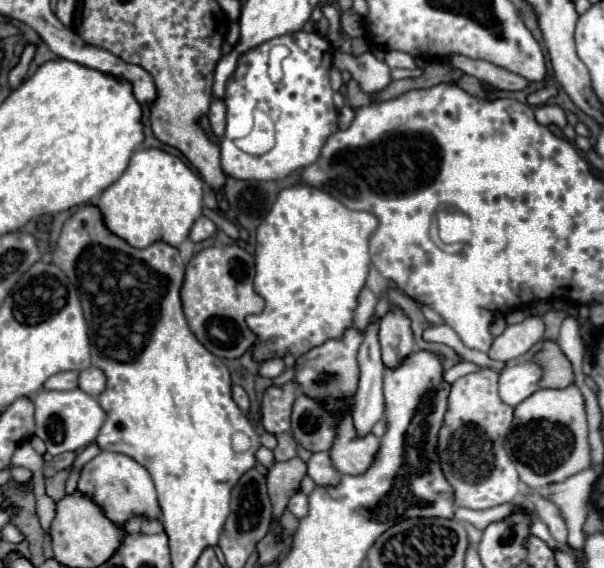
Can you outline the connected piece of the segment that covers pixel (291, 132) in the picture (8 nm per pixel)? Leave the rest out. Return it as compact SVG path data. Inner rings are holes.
M303 30L289 32L289 34L277 36L273 40L267 40L239 56L237 70L227 80L227 88L225 88L225 96L223 96L223 100L227 104L227 130L225 130L219 146L221 146L221 168L227 176L235 176L239 180L279 180L279 178L289 176L295 170L301 170L301 168L313 164L319 158L325 140L337 130L337 108L333 104L333 88L329 84L331 66L333 66L333 44L321 34L303 32ZM277 44L285 44L291 50L291 54L283 60L283 78L279 84L271 82L271 78L267 74L269 48L277 46ZM255 108L267 112L271 116L271 120L275 122L275 130L277 130L275 146L261 156L247 154L235 146L237 138L243 138L245 134L251 132Z

